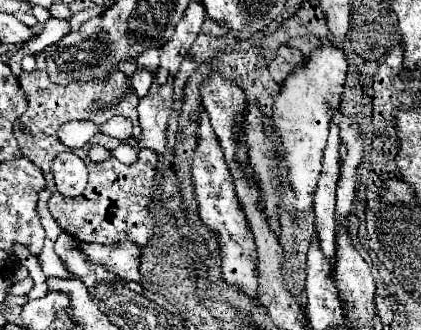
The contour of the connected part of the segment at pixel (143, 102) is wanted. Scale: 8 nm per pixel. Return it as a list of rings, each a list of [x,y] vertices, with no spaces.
[[[153,72],[153,84],[149,94],[139,98],[137,112],[143,134],[139,136],[139,148],[151,148],[153,152],[165,152],[165,128],[173,106],[173,80],[171,84],[159,84],[157,72]]]

